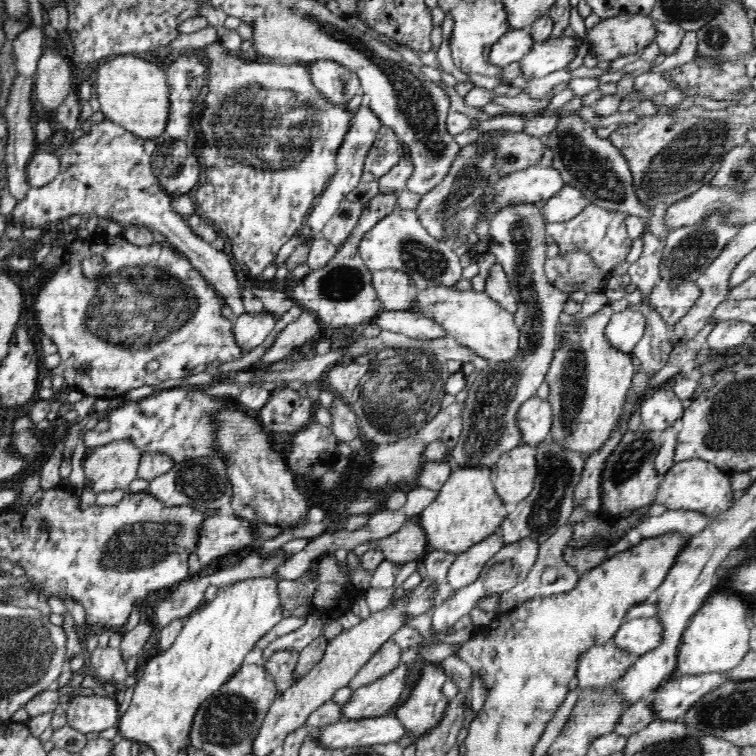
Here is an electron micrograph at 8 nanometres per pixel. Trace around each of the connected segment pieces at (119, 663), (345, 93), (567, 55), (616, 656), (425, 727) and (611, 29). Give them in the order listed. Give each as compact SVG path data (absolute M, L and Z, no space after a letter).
M96 646L91 652L91 660L94 670L91 672L95 675L97 681L103 682L124 682L128 675L126 671L126 660L118 648L110 646Z
M314 61L308 69L316 89L334 105L344 105L356 94L362 94L358 75L336 61Z
M568 36L554 38L554 40L551 40L549 37L542 42L535 42L528 51L528 54L524 54L518 60L519 64L521 64L521 75L525 75L526 78L542 78L542 76L546 76L550 72L562 70L562 68L565 68L569 62L572 62L576 58L580 42L582 42L582 38L569 38Z
M613 642L592 646L579 658L575 672L578 678L578 688L602 689L621 679L633 665L630 655Z
M422 660L422 672L407 700L395 710L395 716L405 726L407 732L417 739L430 732L446 712L449 702L442 686L447 674L440 663Z
M626 14L602 20L588 30L588 53L608 62L643 51L657 36L656 22L649 16Z

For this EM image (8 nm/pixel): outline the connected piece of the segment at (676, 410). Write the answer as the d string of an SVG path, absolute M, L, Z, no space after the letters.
M648 389L638 402L645 430L662 433L679 424L686 407L672 389Z

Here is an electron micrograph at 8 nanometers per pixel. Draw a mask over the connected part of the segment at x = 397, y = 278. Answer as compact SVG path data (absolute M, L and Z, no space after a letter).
M376 270L372 272L372 282L384 310L413 310L419 289L409 274L401 270Z

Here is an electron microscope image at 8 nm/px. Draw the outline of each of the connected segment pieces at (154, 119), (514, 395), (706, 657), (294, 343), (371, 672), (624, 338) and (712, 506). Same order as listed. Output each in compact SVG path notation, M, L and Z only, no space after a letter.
M133 53L113 55L96 65L93 91L106 119L138 135L155 140L166 128L170 108L170 89L165 65L156 65Z
M512 203L500 209L491 216L489 222L490 244L489 250L494 254L508 277L512 296L516 301L516 312L514 322L520 331L517 357L506 363L493 363L480 370L480 374L474 378L472 386L468 388L468 398L465 401L461 418L464 419L464 429L461 432L460 440L452 448L449 462L457 466L488 466L491 467L497 458L512 448L521 445L522 434L517 424L517 415L520 408L534 396L542 382L553 360L553 354L557 349L557 332L561 329L558 316L562 312L564 303L569 295L560 289L556 289L546 276L544 265L546 259L546 233L545 218L540 212L540 205L534 203Z
M711 593L700 610L690 618L683 632L673 676L726 673L726 670L738 666L750 650L750 628L746 609L738 594Z
M302 310L296 320L278 333L275 342L263 357L258 360L256 366L260 369L266 369L272 363L288 361L290 355L294 352L294 348L316 336L316 332L318 332L316 317L308 310Z
M389 640L386 644L380 646L380 650L370 658L368 662L352 677L349 682L349 687L352 692L361 686L366 686L384 675L390 674L392 670L400 664L400 657L402 654L400 646Z
M627 308L614 313L605 328L605 339L616 350L631 353L644 334L646 319L641 312Z
M690 458L674 464L662 477L653 504L664 505L668 510L684 510L702 513L716 518L735 504L730 474L700 458Z

